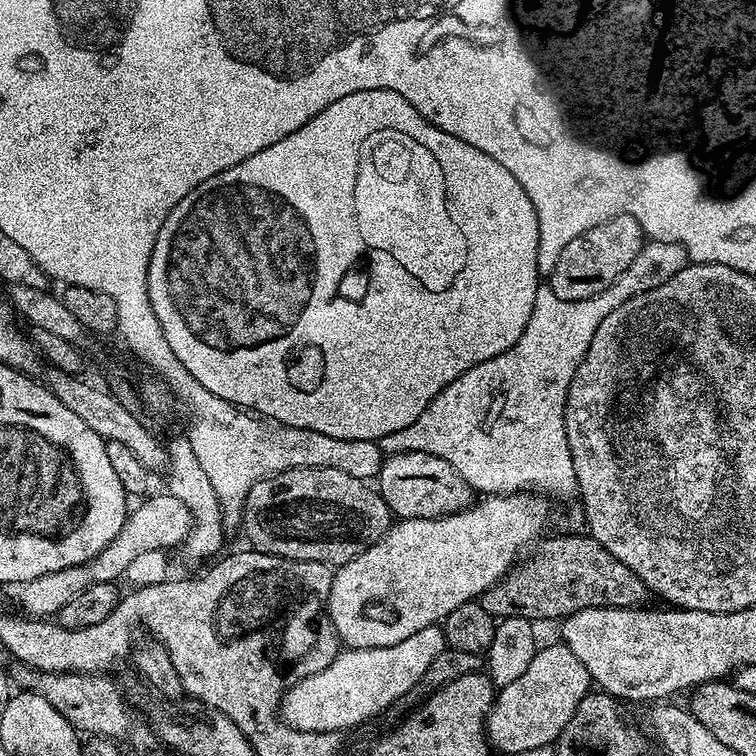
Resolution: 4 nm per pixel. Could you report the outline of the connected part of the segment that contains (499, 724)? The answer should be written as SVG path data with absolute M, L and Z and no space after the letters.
M563 642L555 643L545 648L543 645L525 672L495 693L486 721L486 739L495 751L497 748L500 752L523 754L526 750L555 745L570 718L574 718L574 710L578 710L582 698L593 687L586 666Z

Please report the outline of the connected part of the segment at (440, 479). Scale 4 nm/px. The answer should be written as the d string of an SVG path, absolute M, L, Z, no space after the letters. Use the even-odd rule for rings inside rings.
M393 452L380 467L378 491L393 517L401 520L449 516L463 512L473 503L472 487L442 458L421 452Z

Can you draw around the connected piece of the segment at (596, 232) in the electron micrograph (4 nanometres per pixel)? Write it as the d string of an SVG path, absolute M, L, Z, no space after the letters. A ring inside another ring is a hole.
M618 214L594 226L594 230L578 234L578 238L574 238L574 242L569 242L566 250L562 250L558 262L554 262L550 277L554 294L566 302L578 302L606 290L606 286L610 286L610 282L614 282L614 278L618 278L618 274L622 274L622 270L626 270L634 258L638 258L638 250L642 250L645 242L642 226L630 214Z

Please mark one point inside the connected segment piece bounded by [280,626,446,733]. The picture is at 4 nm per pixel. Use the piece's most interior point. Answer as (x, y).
(361, 682)

